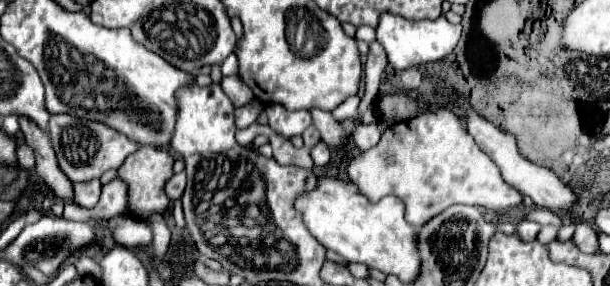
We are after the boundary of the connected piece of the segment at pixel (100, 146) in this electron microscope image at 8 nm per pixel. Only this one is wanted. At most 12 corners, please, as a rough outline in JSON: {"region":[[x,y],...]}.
{"region":[[51,115],[57,163],[99,179],[141,147],[99,121]]}

